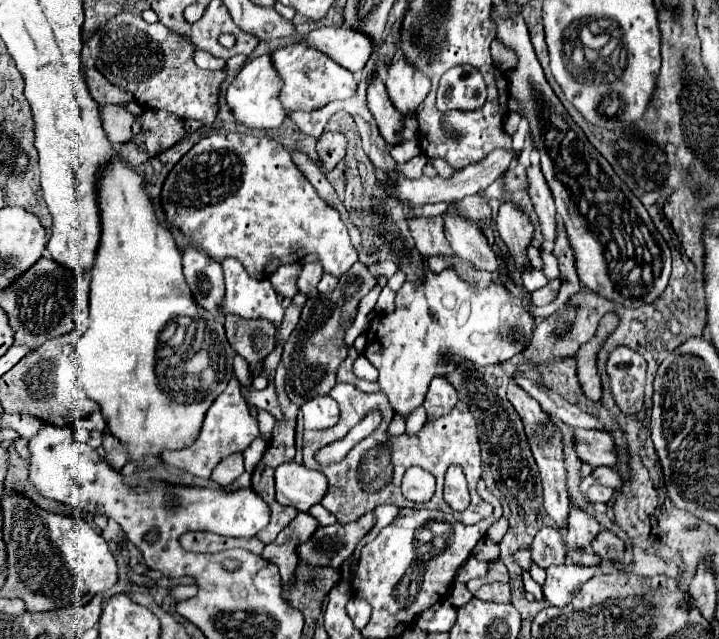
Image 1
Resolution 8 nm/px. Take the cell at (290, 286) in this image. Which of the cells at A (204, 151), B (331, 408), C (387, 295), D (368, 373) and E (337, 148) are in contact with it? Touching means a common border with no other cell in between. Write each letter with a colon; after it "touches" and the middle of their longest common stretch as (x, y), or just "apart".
A: touches (281, 264)
B: apart
C: apart
D: apart
E: apart

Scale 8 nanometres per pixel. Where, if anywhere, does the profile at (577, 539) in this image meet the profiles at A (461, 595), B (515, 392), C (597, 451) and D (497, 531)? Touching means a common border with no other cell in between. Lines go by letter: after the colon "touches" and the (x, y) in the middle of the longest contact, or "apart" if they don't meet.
A: apart
B: touches (566, 519)
C: apart
D: apart

